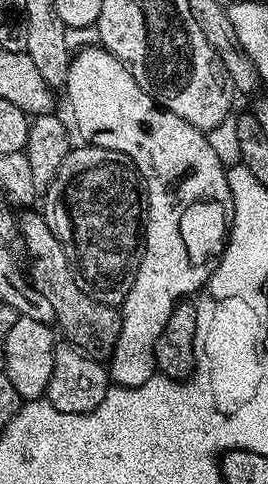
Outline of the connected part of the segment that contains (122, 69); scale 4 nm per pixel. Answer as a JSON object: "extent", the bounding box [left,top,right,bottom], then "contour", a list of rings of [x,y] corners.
{"extent":[65,45,231,387],"contour":[[[102,45],[94,46],[74,52],[65,92],[67,91],[67,103],[71,106],[71,115],[75,118],[74,130],[77,135],[79,130],[79,135],[83,138],[80,140],[93,147],[125,153],[125,157],[129,157],[138,169],[145,188],[149,222],[145,227],[143,256],[121,308],[121,337],[117,337],[117,345],[109,360],[110,382],[117,387],[136,387],[145,385],[145,381],[157,373],[157,337],[161,337],[161,329],[165,329],[173,309],[178,303],[190,300],[196,293],[202,292],[203,286],[219,264],[229,238],[231,194],[227,168],[217,153],[213,153],[213,145],[209,145],[206,134],[189,125],[189,121],[177,117],[177,113],[158,106],[154,99],[140,89],[137,81],[133,81],[133,73],[129,73],[122,61],[113,57],[113,53],[106,51]]]}

